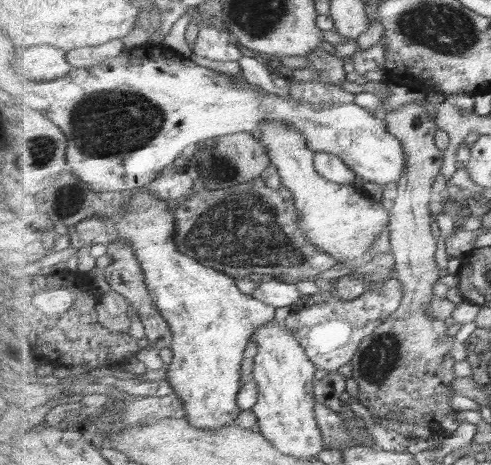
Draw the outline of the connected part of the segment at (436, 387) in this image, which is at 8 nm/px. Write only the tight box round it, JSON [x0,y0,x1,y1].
[351,104,458,434]

